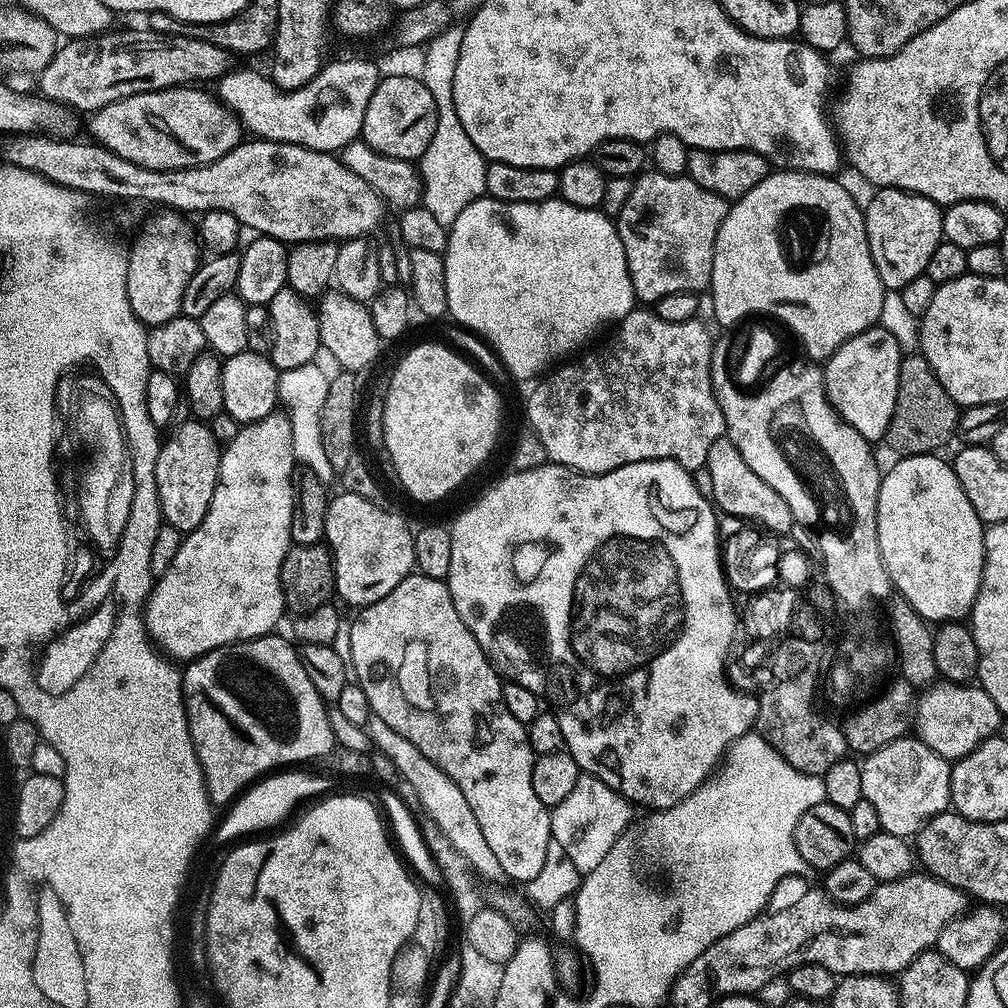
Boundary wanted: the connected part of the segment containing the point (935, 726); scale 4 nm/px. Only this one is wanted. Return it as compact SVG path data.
M936 682L925 687L915 701L914 732L923 744L930 746L942 759L955 762L970 750L974 750L983 740L997 735L1002 717L994 698L975 683Z

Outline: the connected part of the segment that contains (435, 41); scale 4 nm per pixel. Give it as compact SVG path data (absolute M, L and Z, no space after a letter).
M451 25L440 32L425 47L423 84L434 100L438 121L435 122L435 134L430 145L423 152L418 167L421 180L424 181L423 207L430 210L434 218L445 227L451 227L458 214L472 201L485 195L486 170L488 162L474 146L469 134L462 127L454 108L453 84L454 71L461 54L462 38L465 30L462 26Z

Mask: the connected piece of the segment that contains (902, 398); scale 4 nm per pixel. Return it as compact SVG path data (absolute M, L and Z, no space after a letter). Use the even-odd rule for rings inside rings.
M908 354L900 361L898 374L898 398L892 421L888 427L886 444L896 451L897 457L926 456L941 451L940 447L958 432L961 409L946 394L942 382L930 370L926 358Z

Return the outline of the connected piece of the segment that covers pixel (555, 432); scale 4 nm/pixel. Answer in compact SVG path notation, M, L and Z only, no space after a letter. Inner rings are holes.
M634 310L630 314L626 314L624 320L619 321L618 327L615 329L617 332L613 334L609 344L602 345L597 352L586 353L581 360L576 360L573 364L565 363L560 366L565 366L565 368L557 367L551 374L545 375L535 385L537 388L533 390L532 397L528 400L528 420L532 423L531 431L536 434L542 446L545 447L547 459L551 463L571 468L574 472L585 472L587 476L601 476L604 472L618 470L624 464L633 464L643 460L673 460L691 473L695 473L698 468L705 467L708 462L710 446L714 446L714 442L718 442L725 435L726 429L724 412L718 406L710 378L710 358L712 357L714 336L708 333L706 325L699 324L698 321L699 319L693 318L686 322L666 322L662 318L658 318L655 311Z

